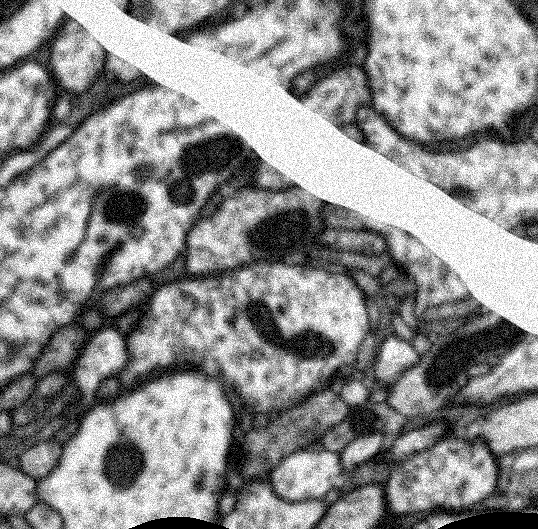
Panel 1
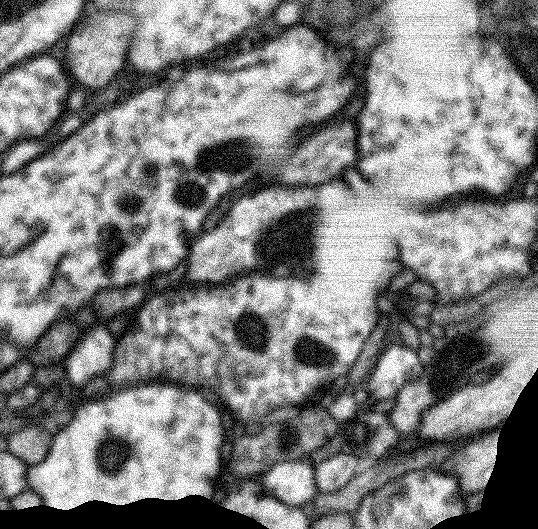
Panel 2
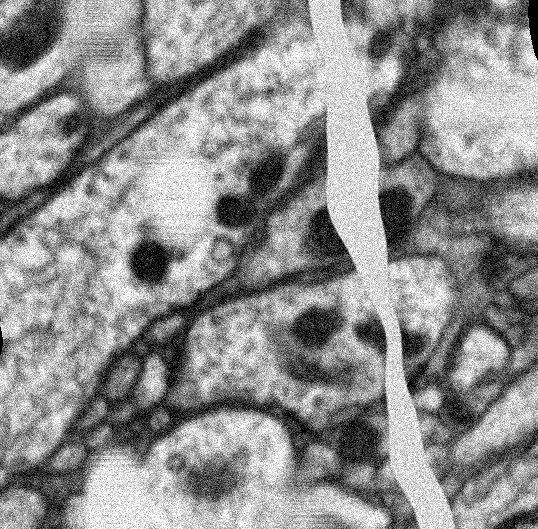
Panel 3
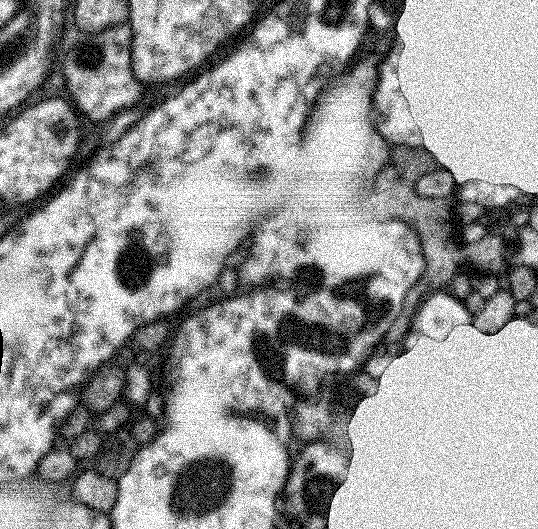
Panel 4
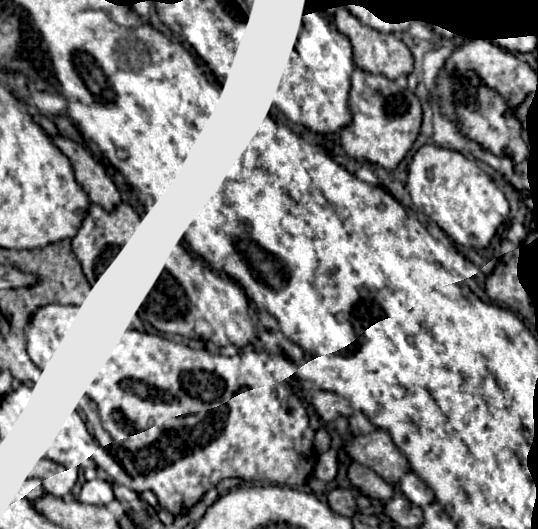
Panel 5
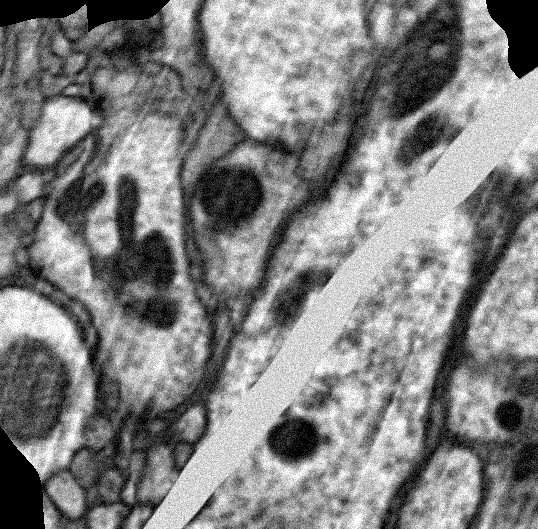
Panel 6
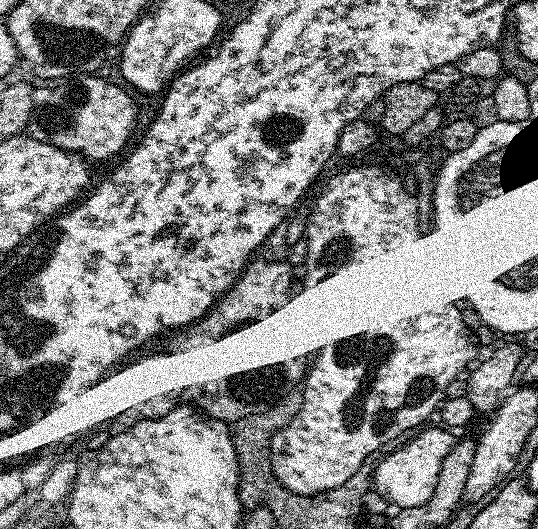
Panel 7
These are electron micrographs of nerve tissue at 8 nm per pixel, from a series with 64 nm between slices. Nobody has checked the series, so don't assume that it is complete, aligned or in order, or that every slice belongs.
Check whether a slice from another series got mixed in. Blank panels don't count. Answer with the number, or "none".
none

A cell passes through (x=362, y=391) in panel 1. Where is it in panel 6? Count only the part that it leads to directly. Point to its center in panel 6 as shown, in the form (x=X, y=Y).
(x=28, y=185)

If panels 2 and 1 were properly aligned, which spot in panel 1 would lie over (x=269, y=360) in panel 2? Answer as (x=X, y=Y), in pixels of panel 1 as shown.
(x=280, y=345)

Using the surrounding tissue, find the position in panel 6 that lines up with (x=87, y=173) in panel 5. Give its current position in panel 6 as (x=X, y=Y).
(x=326, y=153)

